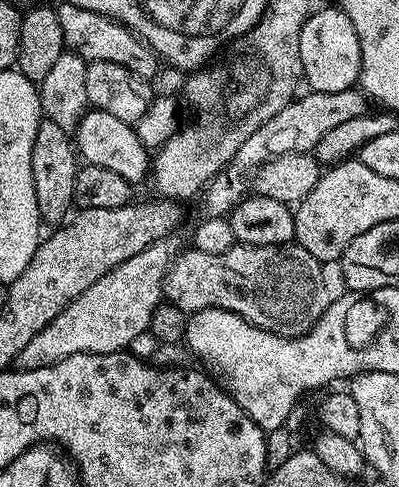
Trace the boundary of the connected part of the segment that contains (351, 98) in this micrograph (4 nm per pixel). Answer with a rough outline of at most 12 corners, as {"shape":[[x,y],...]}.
{"shape":[[357,87],[294,96],[241,139],[204,186],[205,217],[224,217],[247,178],[279,155],[310,152],[367,111]]}

